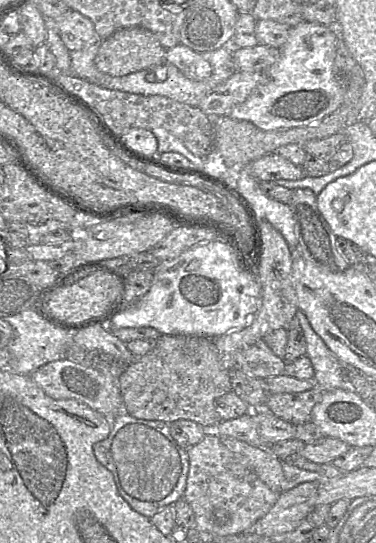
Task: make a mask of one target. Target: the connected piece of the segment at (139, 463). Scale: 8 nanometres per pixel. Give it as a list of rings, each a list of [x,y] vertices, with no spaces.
[[[126,412],[118,413],[112,420],[109,436],[94,444],[96,459],[112,474],[119,494],[133,510],[149,519],[168,505],[183,498],[189,472],[188,449],[182,448],[172,437],[169,423],[138,419]]]

